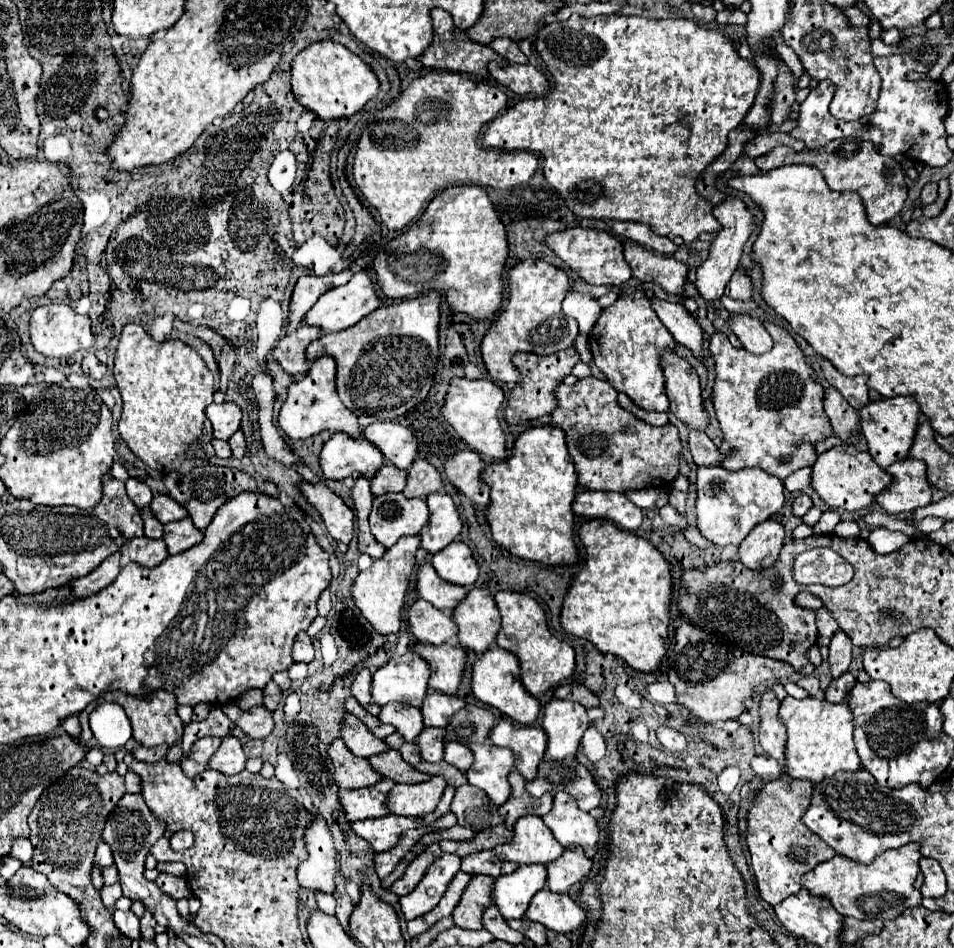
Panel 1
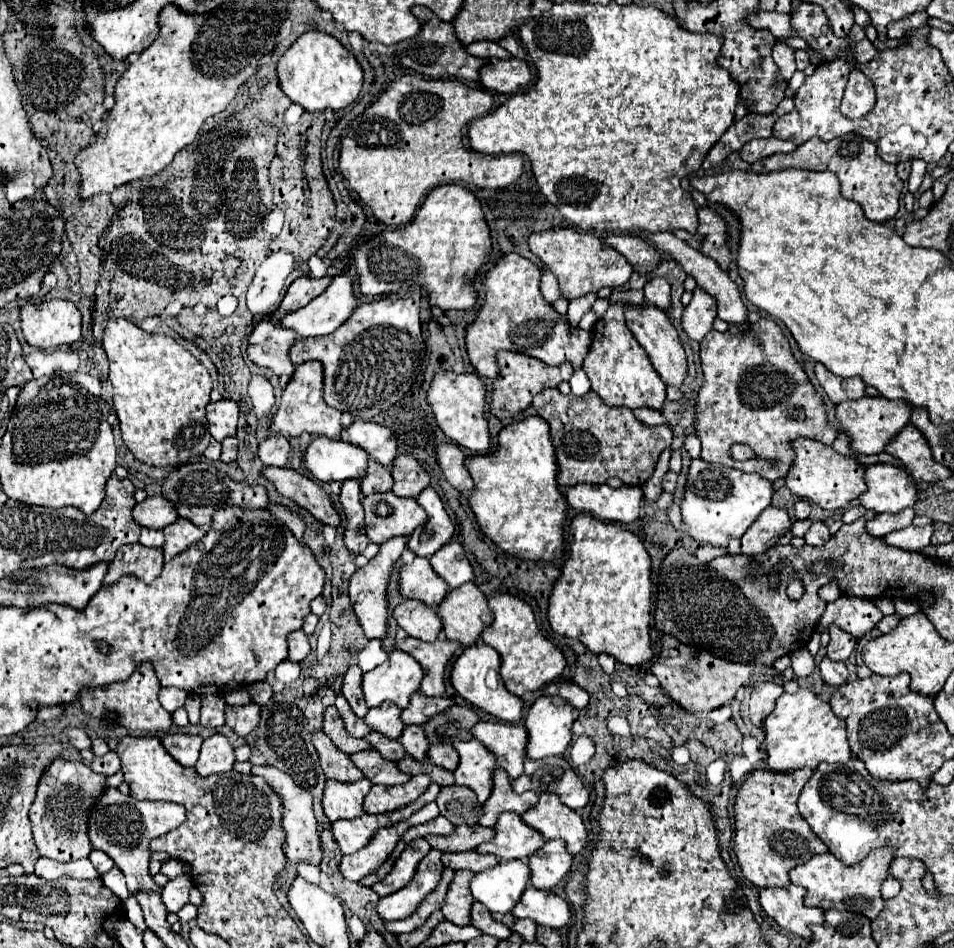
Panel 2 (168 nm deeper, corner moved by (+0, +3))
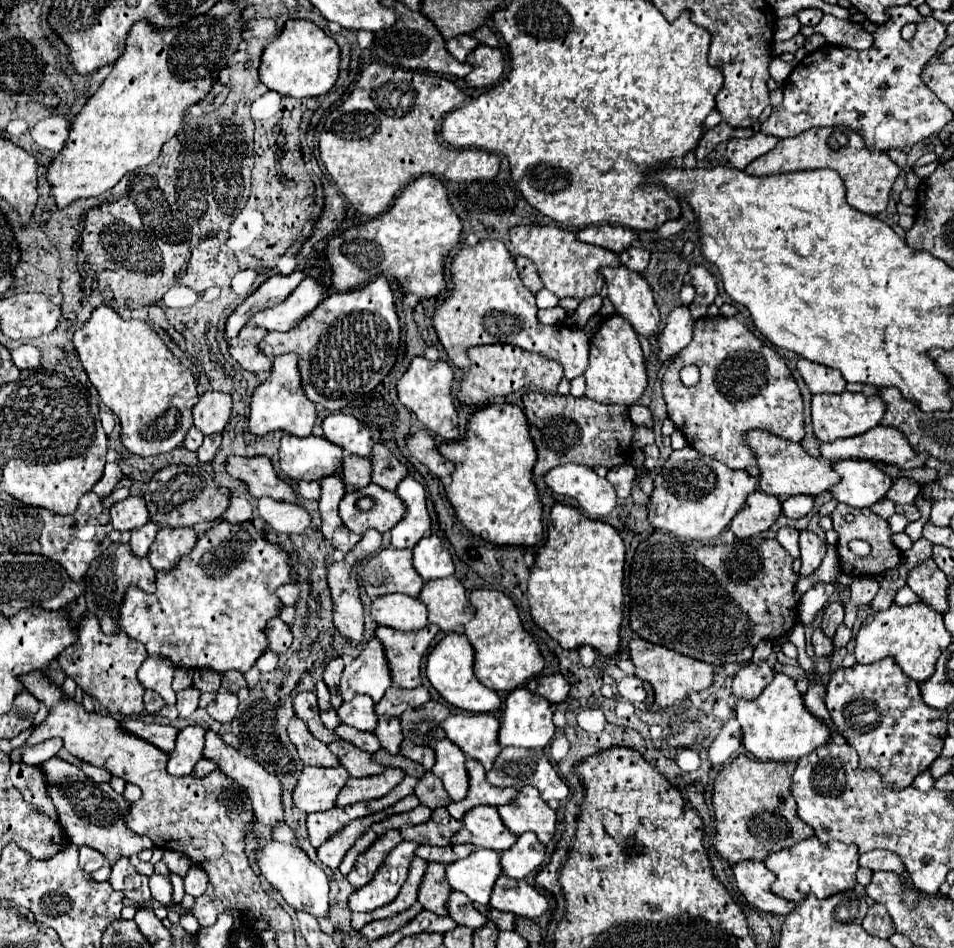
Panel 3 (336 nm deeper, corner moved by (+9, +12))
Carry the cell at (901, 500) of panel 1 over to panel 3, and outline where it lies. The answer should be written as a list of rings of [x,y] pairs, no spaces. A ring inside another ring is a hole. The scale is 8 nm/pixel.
[[[840,460],[834,468],[842,476],[842,482],[832,486],[830,492],[838,502],[854,508],[868,508],[874,502],[880,502],[894,482],[890,474],[870,460]]]

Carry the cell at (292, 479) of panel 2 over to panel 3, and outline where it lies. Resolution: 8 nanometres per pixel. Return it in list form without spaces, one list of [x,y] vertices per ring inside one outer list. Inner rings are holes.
[[[232,456],[228,458],[226,470],[230,476],[244,480],[248,484],[250,494],[254,494],[256,498],[268,496],[268,498],[284,500],[292,504],[298,504],[300,500],[294,488],[278,476],[268,456],[252,456],[252,458]]]

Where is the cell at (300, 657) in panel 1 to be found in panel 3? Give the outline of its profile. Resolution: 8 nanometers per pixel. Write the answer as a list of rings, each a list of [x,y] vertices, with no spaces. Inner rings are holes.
[[[274,618],[274,620],[268,622],[266,636],[268,636],[270,650],[276,652],[276,654],[284,654],[290,648],[290,644],[292,644],[292,630],[280,618]]]

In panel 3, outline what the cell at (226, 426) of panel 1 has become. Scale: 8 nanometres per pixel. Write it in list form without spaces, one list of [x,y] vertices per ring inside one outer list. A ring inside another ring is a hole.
[[[204,392],[194,406],[194,426],[202,434],[222,432],[232,410],[232,396],[226,392]]]

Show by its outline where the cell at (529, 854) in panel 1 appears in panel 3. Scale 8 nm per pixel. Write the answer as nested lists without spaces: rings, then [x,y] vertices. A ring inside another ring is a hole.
[[[476,806],[466,814],[464,826],[460,832],[454,834],[452,844],[474,844],[478,848],[490,848],[490,850],[508,850],[518,840],[516,834],[512,834],[502,818],[498,816],[498,810],[494,806]]]

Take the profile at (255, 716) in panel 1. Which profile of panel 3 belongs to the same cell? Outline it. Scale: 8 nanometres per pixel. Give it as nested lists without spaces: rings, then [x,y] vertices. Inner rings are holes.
[[[220,690],[218,696],[214,698],[214,702],[210,702],[206,710],[208,710],[208,714],[216,722],[224,724],[224,722],[232,722],[234,720],[234,716],[238,712],[238,704],[240,704],[240,700],[238,700],[236,694],[230,694],[226,690]]]

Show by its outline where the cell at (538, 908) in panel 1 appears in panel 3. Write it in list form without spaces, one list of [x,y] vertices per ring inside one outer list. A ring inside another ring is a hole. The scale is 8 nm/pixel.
[[[502,876],[494,884],[490,906],[524,918],[540,918],[548,910],[548,898],[526,880],[516,882],[514,878]]]

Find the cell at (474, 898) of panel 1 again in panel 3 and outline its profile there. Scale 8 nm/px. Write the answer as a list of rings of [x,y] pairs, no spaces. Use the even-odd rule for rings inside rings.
[[[428,864],[426,878],[422,880],[420,892],[418,892],[418,902],[438,914],[438,916],[448,916],[446,900],[452,892],[452,886],[446,880],[446,864]]]

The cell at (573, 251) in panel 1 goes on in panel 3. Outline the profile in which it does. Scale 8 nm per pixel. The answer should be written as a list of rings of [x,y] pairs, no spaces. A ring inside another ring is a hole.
[[[514,226],[510,230],[510,252],[514,256],[526,256],[536,264],[536,270],[544,282],[544,288],[554,292],[558,298],[576,296],[580,300],[600,294],[604,286],[602,268],[622,266],[618,254],[606,248],[598,248],[586,242],[580,242],[574,232],[562,230],[558,226]]]

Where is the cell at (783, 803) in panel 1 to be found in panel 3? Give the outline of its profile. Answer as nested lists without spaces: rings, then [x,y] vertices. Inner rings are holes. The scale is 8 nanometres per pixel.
[[[738,756],[728,766],[720,770],[714,780],[714,818],[716,818],[716,838],[714,846],[730,864],[738,862],[764,862],[772,852],[790,848],[802,840],[814,836],[814,830],[802,822],[796,814],[796,802],[790,794],[794,762],[758,762],[748,756]]]

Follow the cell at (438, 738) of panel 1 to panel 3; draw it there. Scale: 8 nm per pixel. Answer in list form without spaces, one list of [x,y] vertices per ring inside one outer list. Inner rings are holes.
[[[382,716],[376,728],[376,736],[382,742],[382,748],[386,748],[390,754],[398,754],[402,740],[404,740],[404,732],[400,726],[398,718],[390,718],[390,716]]]

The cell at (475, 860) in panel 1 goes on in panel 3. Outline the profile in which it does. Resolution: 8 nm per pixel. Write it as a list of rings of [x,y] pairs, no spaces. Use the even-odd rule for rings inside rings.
[[[460,844],[460,846],[446,846],[446,848],[434,848],[434,846],[420,846],[416,850],[416,854],[428,862],[444,862],[444,864],[452,864],[456,860],[468,858],[472,852],[476,850],[476,846],[470,844]]]

